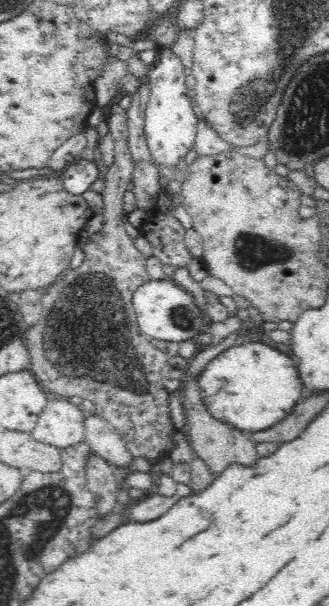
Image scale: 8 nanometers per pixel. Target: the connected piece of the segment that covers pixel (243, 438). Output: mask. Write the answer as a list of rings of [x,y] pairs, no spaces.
[[[197,379],[188,382],[184,380],[184,399],[182,406],[186,419],[183,428],[192,446],[195,457],[205,461],[215,478],[218,478],[230,463],[240,463],[240,465],[254,465],[258,461],[258,453],[254,442],[247,438],[247,434],[236,427],[227,425],[223,421],[218,421],[208,410],[201,396],[201,389]]]

